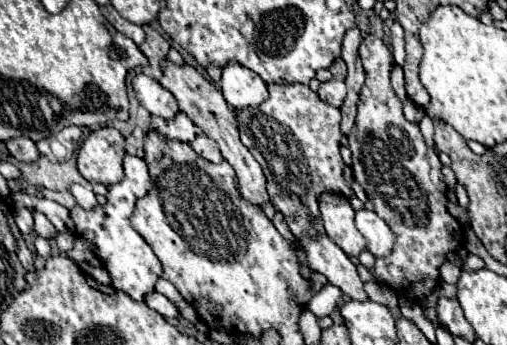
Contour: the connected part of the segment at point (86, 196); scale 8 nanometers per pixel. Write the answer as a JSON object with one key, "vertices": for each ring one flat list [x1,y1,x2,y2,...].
{"vertices":[[73,183,73,185,69,187,69,191,75,195,77,203,79,203,81,207,85,207,85,209,91,209,91,207,98,205,96,195,89,185,83,186,77,185,77,183]]}

